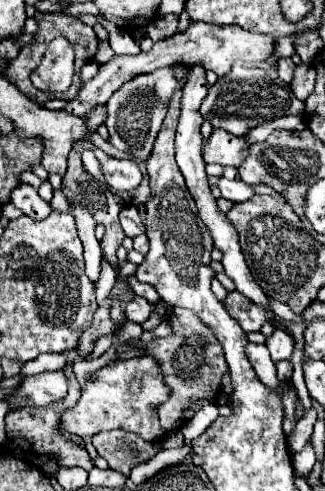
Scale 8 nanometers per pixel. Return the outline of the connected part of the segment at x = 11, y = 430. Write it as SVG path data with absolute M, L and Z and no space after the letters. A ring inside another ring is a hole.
M71 361L63 367L63 373L67 375L67 383L69 383L67 395L65 395L63 399L55 401L55 403L45 405L45 407L33 407L33 409L29 409L29 411L25 409L25 411L11 411L11 413L7 413L7 417L5 417L7 439L9 439L11 443L15 443L19 449L27 451L27 453L57 457L59 467L67 467L67 469L71 469L71 467L81 467L81 469L89 471L89 469L93 467L93 461L89 459L87 449L81 447L81 445L77 445L77 443L71 443L71 441L63 439L61 431L57 431L57 429L59 429L59 417L61 417L61 413L63 413L67 407L75 405L77 399L79 399L79 395L81 395L81 387L79 387L79 383L77 383L77 379L75 379L75 375L73 375L73 363L71 363Z

